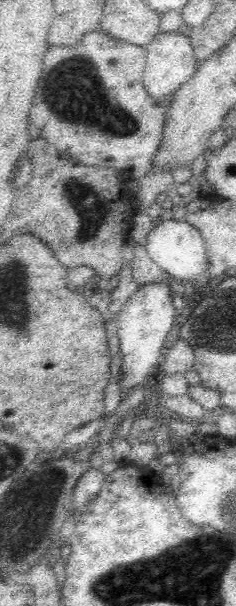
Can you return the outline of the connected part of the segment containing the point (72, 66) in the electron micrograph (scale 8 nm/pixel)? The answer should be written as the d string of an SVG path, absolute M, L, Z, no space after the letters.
M101 29L87 33L77 48L47 49L28 116L28 122L41 129L39 136L60 153L77 157L87 166L126 171L139 181L143 211L154 204L159 194L175 190L171 171L155 173L151 167L168 108L155 105L141 82L145 54L139 46L115 42Z

